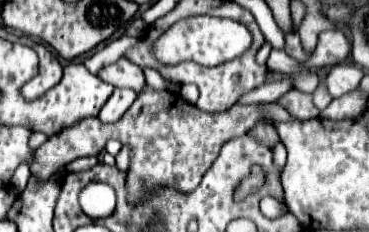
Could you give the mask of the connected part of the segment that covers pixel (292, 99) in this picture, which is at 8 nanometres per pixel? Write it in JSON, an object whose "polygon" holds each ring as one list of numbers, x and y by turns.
{"polygon":[[291,89,289,93,285,93,279,103,295,117,295,119,301,119,301,121,315,119,319,117,319,109,315,107,313,103,313,95,303,95,301,91,297,89]]}

